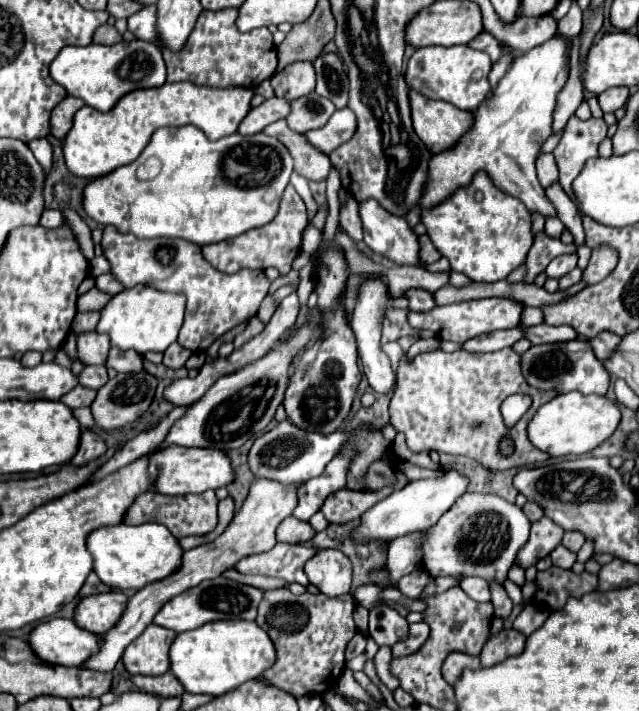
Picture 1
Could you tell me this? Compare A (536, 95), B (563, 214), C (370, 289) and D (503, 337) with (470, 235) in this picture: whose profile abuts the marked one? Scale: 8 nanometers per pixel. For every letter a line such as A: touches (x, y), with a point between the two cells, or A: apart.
A: touches (469, 184)
B: apart
C: apart
D: apart

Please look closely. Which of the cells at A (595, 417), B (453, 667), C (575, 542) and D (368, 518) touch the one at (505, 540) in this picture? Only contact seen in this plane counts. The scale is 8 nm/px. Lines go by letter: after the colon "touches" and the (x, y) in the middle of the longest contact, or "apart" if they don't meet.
A: apart
B: apart
C: apart
D: touches (444, 512)

